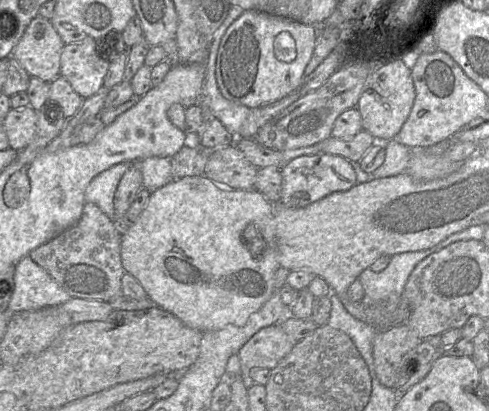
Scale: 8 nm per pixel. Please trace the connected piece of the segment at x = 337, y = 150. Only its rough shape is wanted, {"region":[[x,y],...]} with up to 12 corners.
{"region":[[361,130],[350,140],[330,136],[317,145],[323,153],[359,162],[376,139]]}

